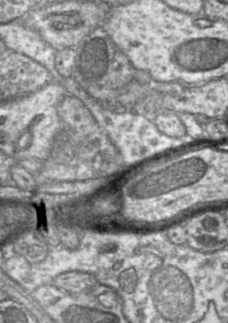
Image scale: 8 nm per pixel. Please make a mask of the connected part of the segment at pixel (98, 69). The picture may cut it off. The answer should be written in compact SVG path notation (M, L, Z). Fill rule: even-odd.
M102 25L86 36L75 50L73 79L92 98L114 112L132 111L133 105L147 95L148 89L179 95L191 86L182 80L158 82L148 72L134 68L128 57L113 43Z

